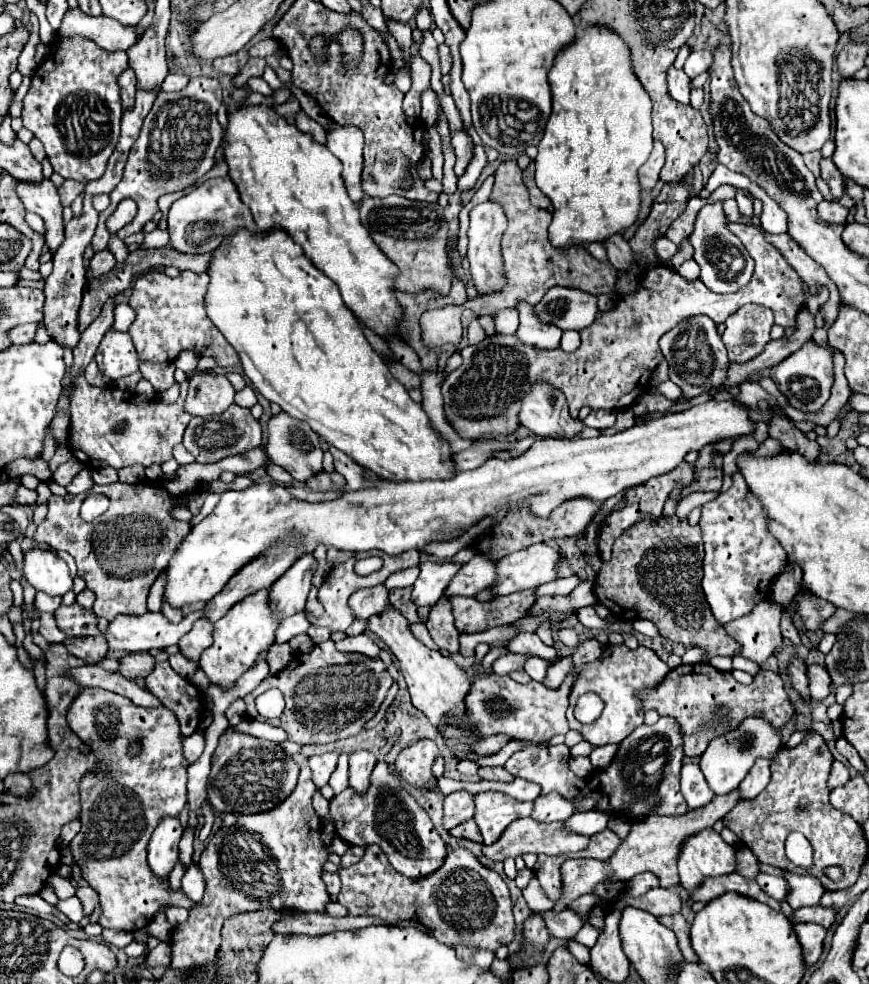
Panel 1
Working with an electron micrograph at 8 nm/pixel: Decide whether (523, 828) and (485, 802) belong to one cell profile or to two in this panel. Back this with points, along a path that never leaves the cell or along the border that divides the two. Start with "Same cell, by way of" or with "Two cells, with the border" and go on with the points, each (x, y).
Two cells, with the border (485, 844), (489, 846), (493, 845), (496, 841), (498, 841), (498, 839), (505, 833), (505, 830), (515, 820), (532, 816)

